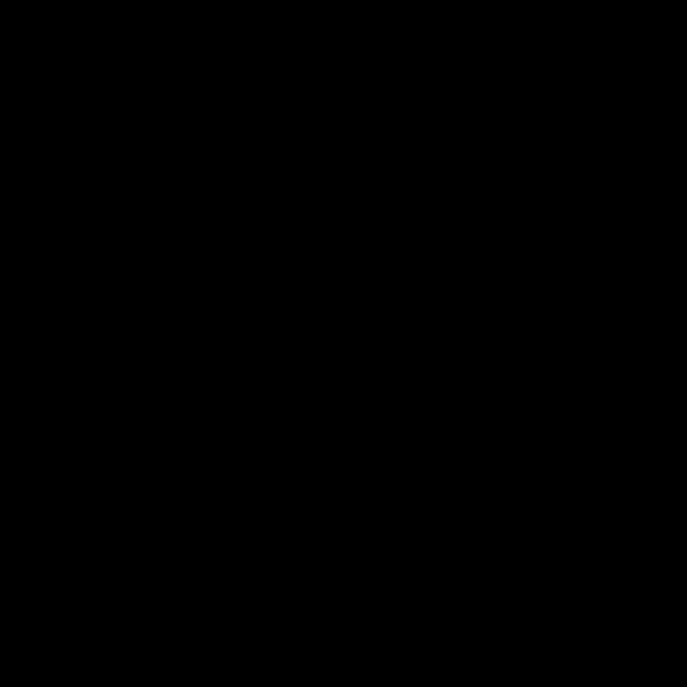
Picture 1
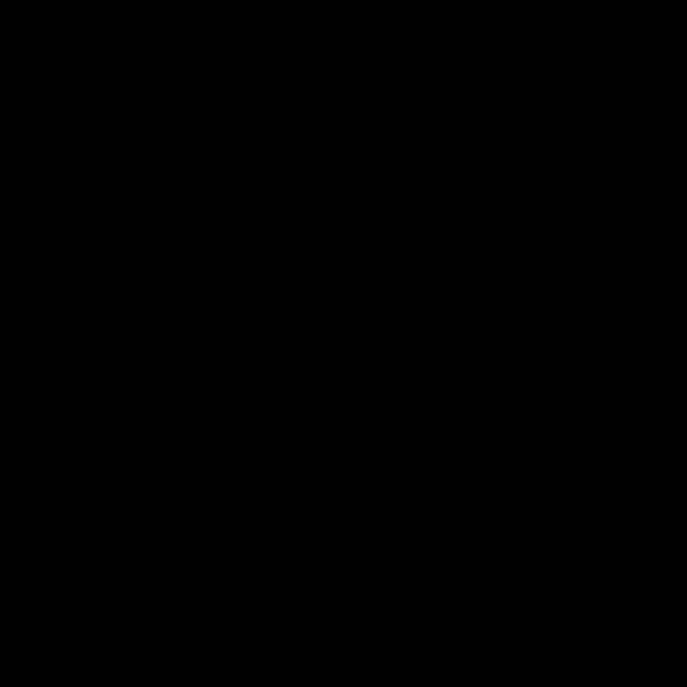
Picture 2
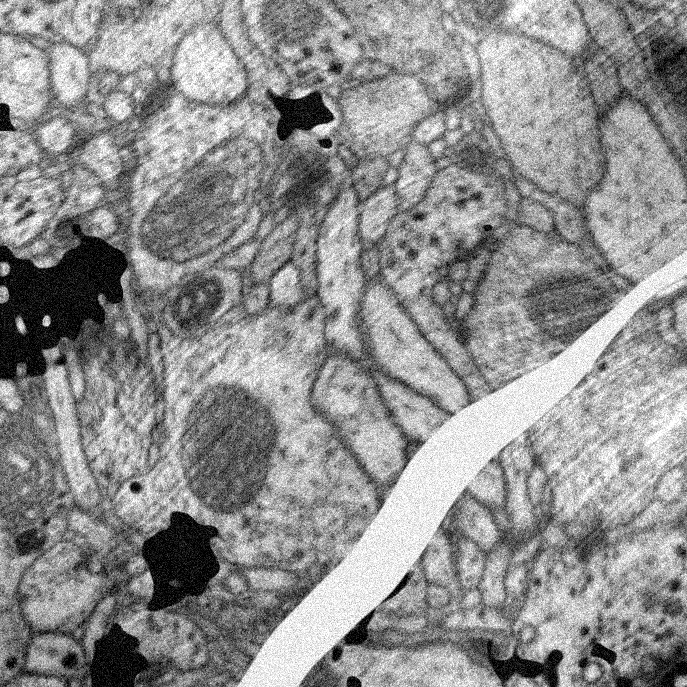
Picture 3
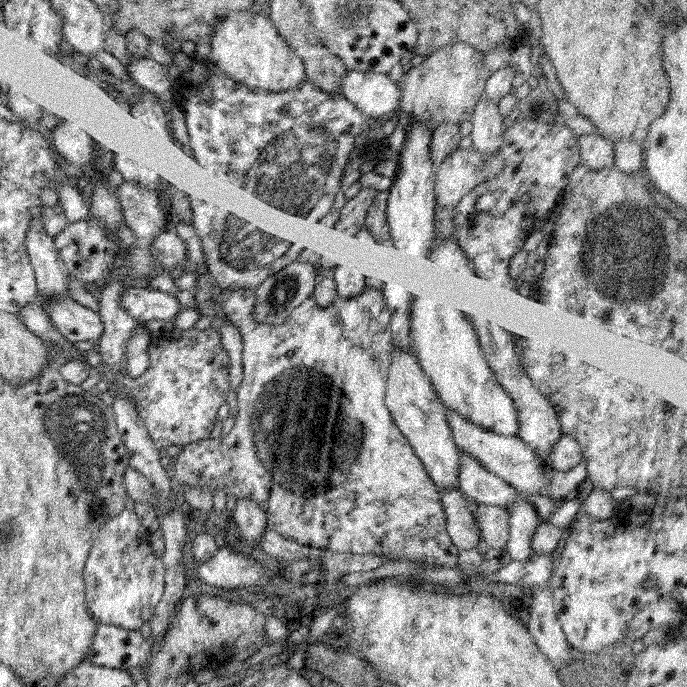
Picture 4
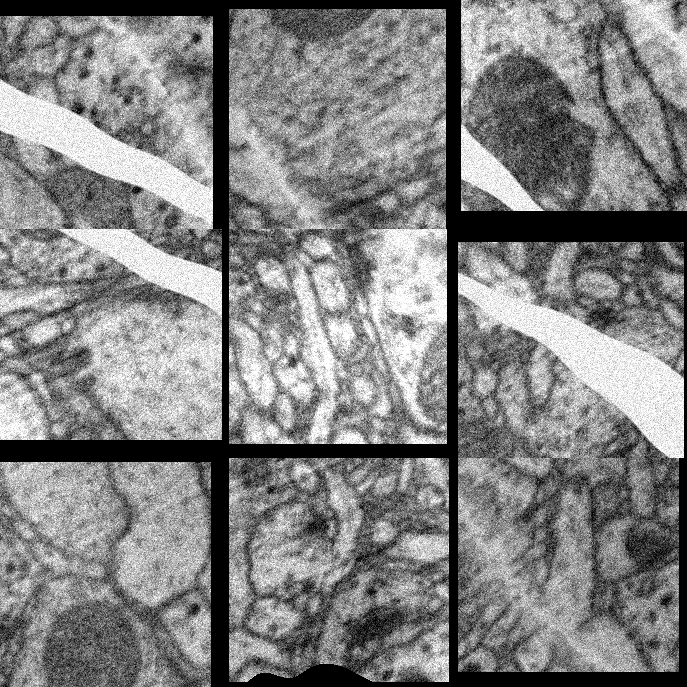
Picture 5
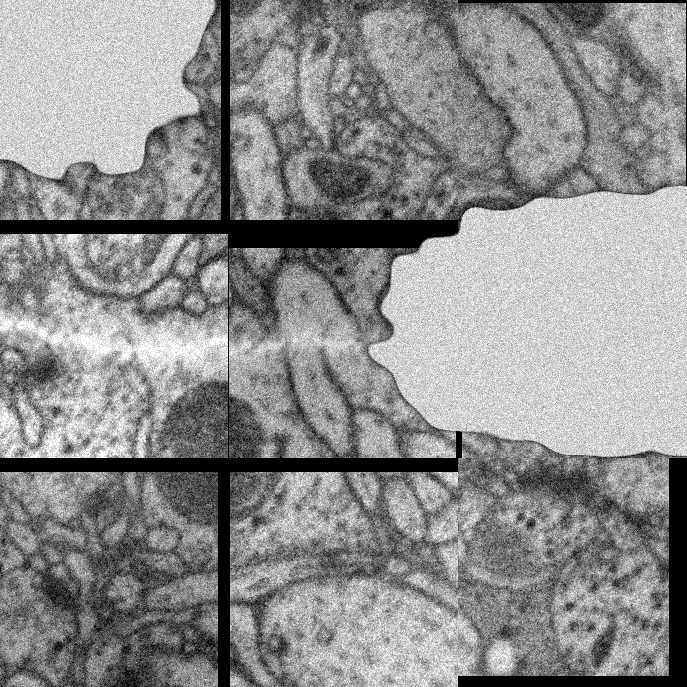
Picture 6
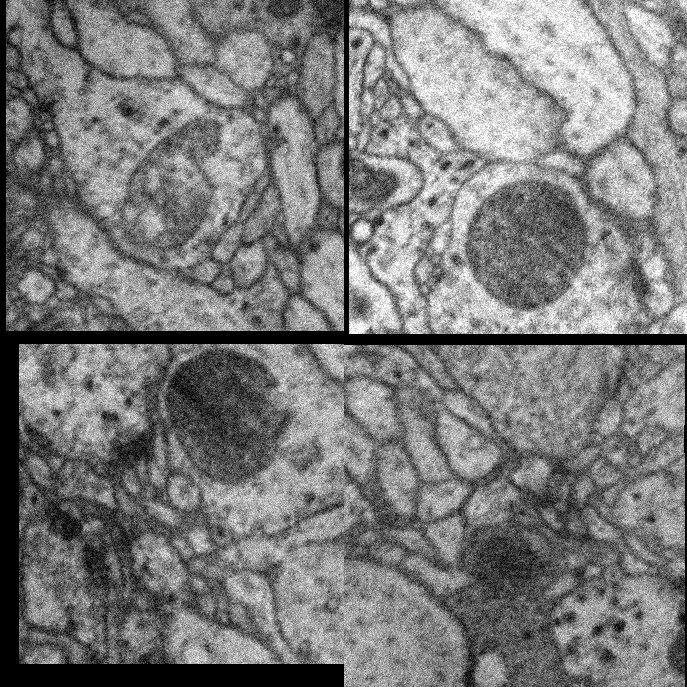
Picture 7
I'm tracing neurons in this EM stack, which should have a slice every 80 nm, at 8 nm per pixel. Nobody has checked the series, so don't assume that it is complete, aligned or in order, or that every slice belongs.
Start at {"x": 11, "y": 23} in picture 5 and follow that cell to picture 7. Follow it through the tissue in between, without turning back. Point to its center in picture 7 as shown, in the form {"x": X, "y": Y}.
{"x": 417, "y": 411}

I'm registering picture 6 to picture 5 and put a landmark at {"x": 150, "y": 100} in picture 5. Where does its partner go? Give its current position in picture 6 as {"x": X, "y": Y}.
{"x": 566, "y": 550}

